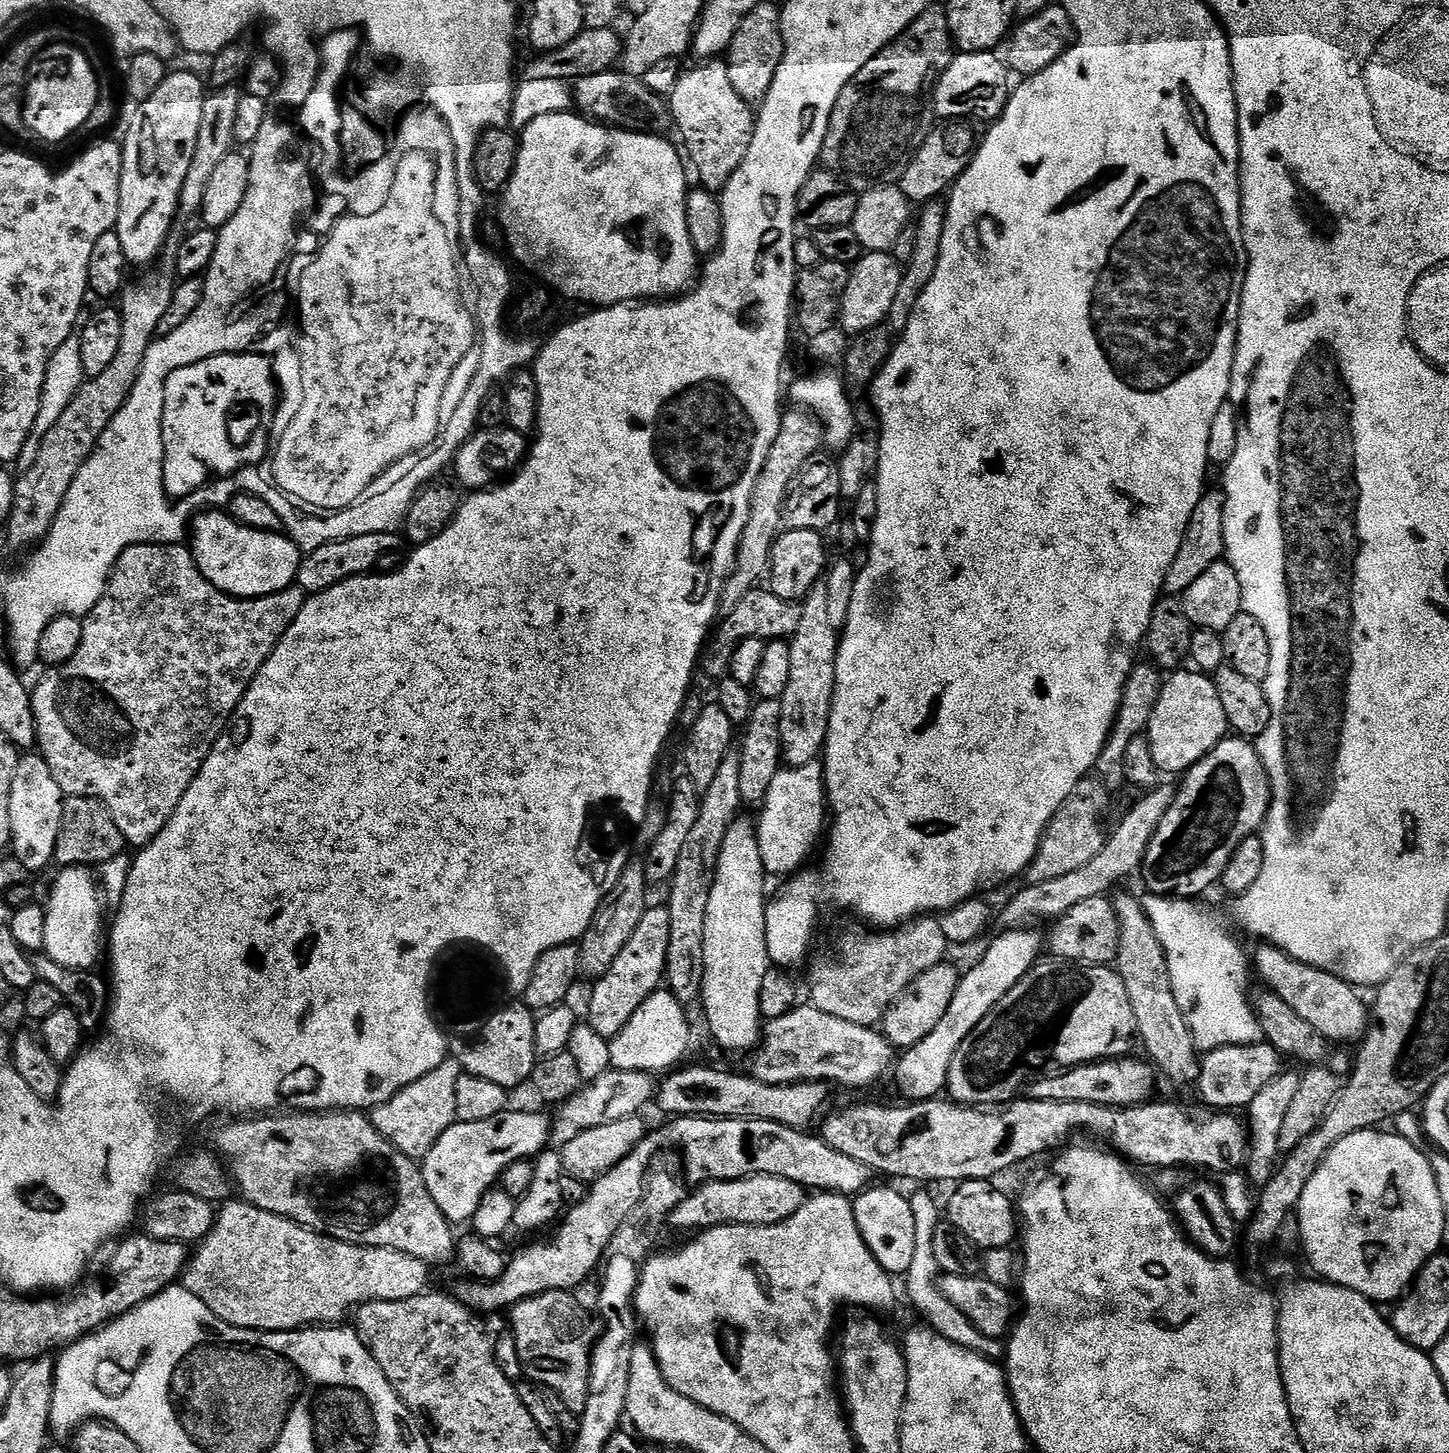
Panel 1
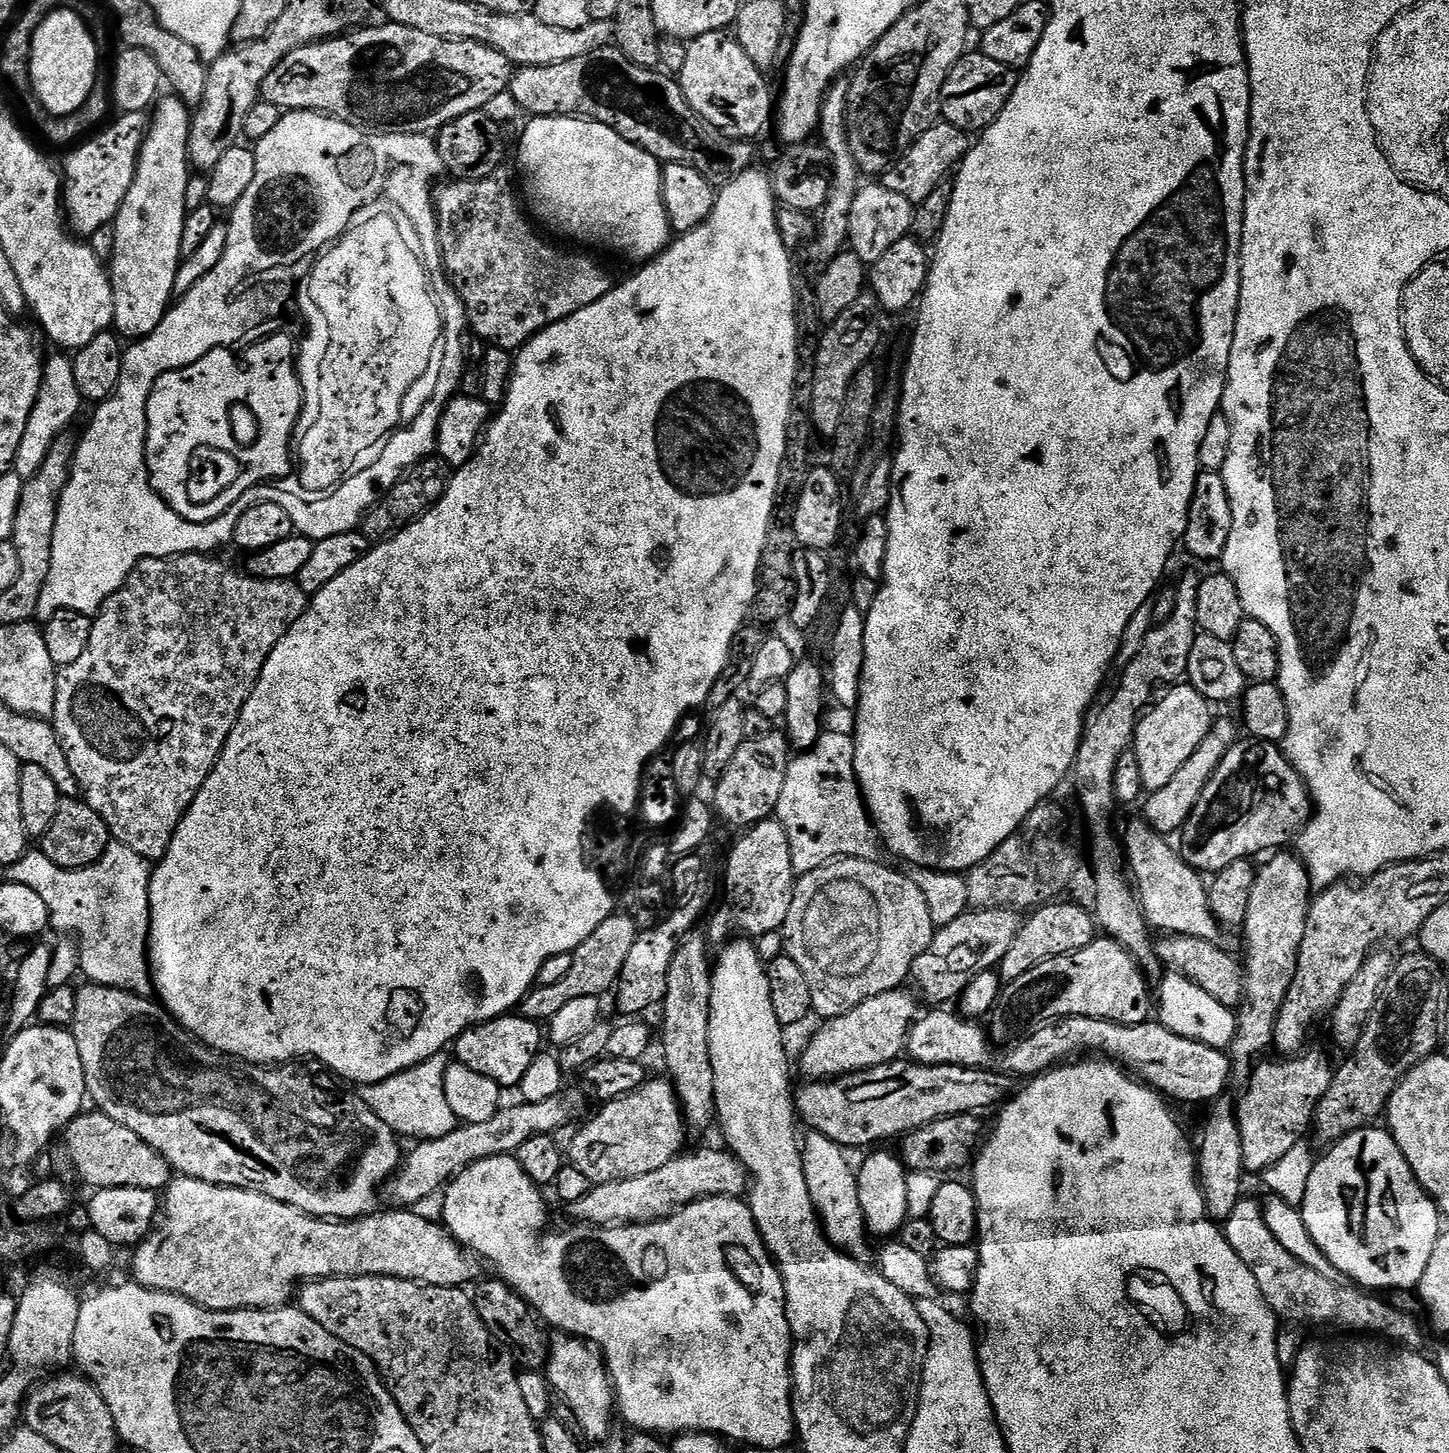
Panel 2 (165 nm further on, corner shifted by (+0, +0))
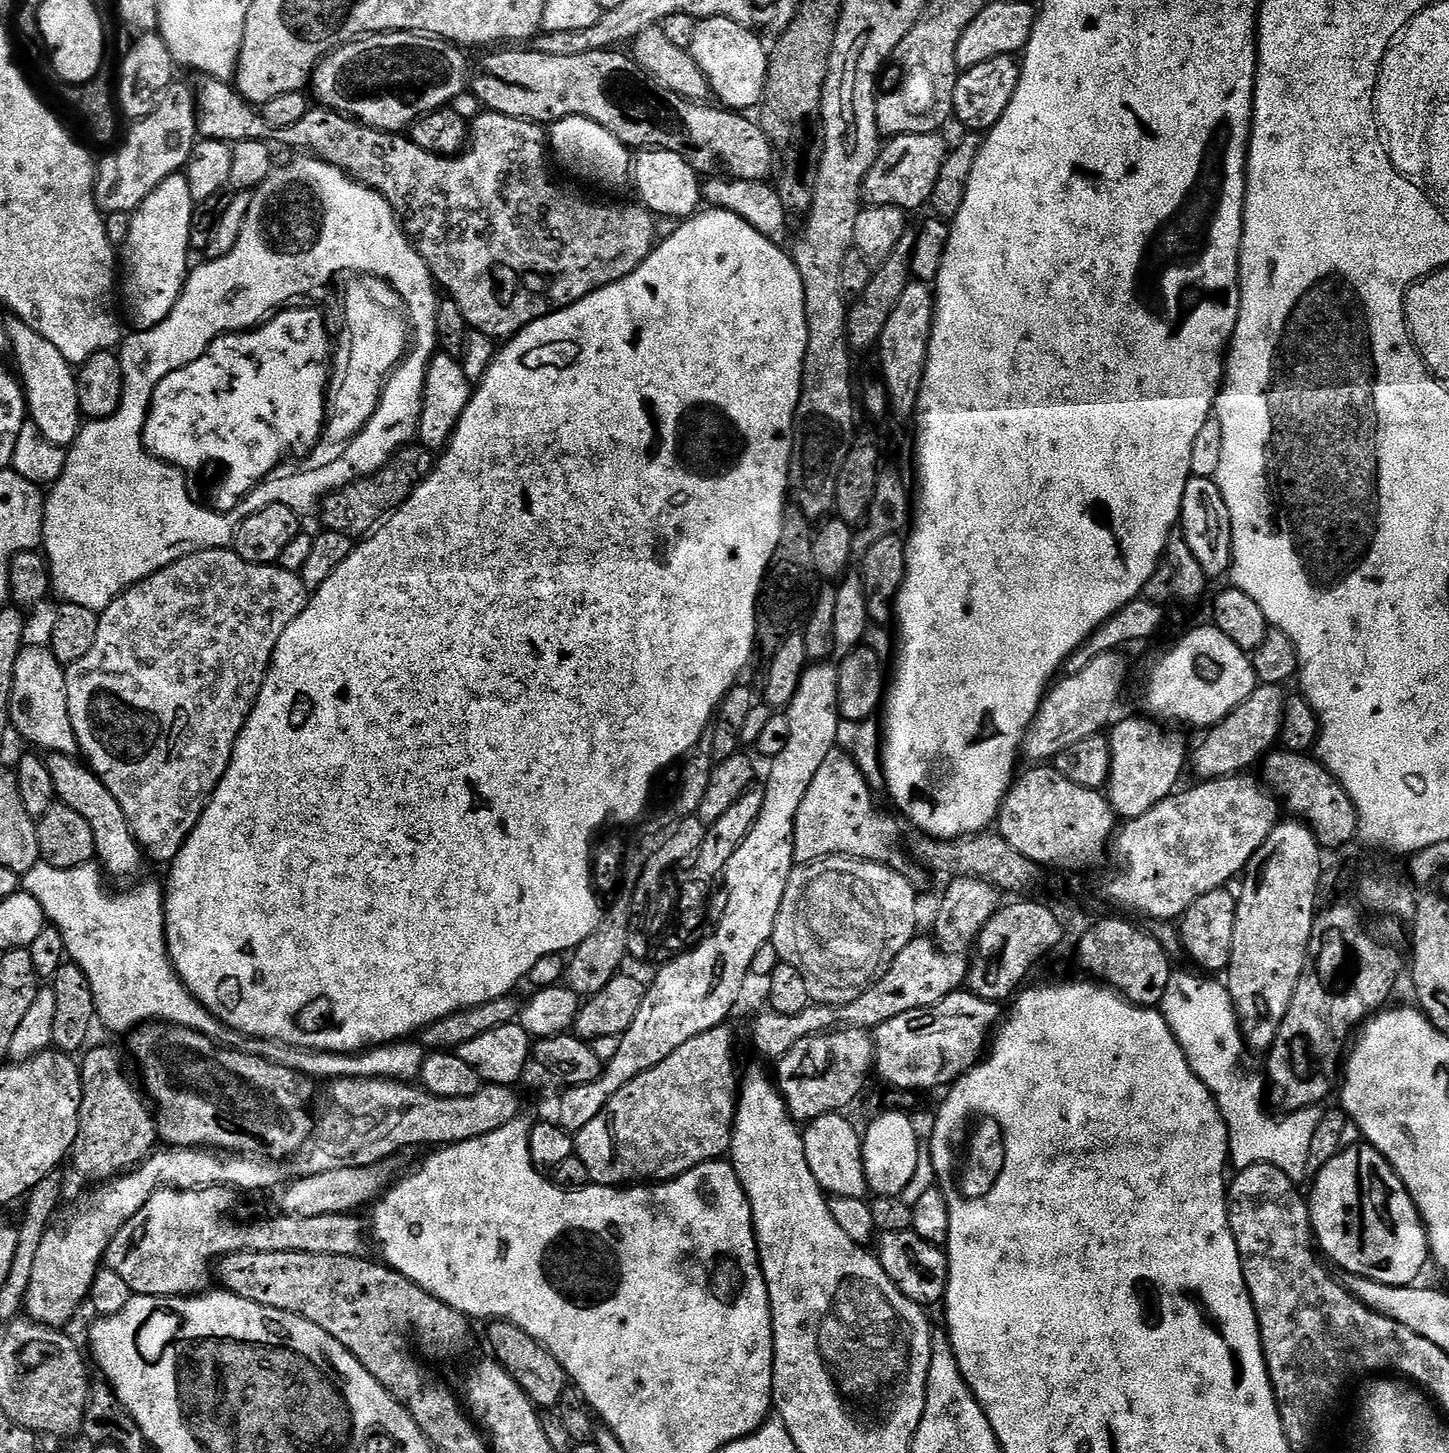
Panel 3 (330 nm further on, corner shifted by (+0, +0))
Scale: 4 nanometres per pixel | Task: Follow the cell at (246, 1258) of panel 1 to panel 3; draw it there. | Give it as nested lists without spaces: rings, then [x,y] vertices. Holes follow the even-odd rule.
[[[223,1186],[214,1188],[159,1188],[150,1198],[150,1202],[146,1202],[146,1206],[142,1206],[142,1210],[138,1210],[138,1214],[134,1214],[134,1218],[130,1218],[130,1222],[121,1226],[118,1234],[114,1234],[114,1238],[108,1244],[108,1249],[104,1252],[103,1263],[108,1270],[118,1274],[126,1282],[129,1290],[137,1296],[194,1296],[209,1291],[211,1284],[208,1283],[211,1280],[213,1283],[214,1280],[214,1262],[219,1261],[222,1256],[229,1256],[235,1252],[305,1252],[306,1254],[334,1254],[335,1256],[364,1256],[366,1252],[364,1247],[370,1244],[369,1237],[366,1235],[365,1221],[363,1224],[358,1218],[359,1215],[356,1214],[319,1216],[318,1218],[279,1214],[280,1216],[272,1216],[269,1220],[256,1220],[253,1224],[239,1224],[238,1221],[231,1220],[227,1216],[227,1212],[232,1208],[232,1196],[234,1196],[233,1189]]]

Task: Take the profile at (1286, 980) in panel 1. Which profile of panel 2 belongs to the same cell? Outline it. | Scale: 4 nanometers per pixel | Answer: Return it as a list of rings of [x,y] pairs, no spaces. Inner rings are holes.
[[[1140,818],[1122,836],[1126,864],[1134,881],[1136,895],[1140,897],[1144,917],[1148,919],[1149,929],[1160,934],[1206,938],[1206,942],[1220,943],[1227,952],[1235,953],[1235,942],[1228,936],[1220,937],[1222,925],[1208,901],[1205,877],[1190,867],[1179,851],[1168,843],[1165,837]]]

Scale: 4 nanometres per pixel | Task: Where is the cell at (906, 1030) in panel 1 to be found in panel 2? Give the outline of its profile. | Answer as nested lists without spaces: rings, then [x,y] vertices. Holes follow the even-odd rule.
[[[904,991],[883,992],[874,998],[866,998],[866,1002],[854,1006],[854,1010],[845,1016],[825,1019],[800,1056],[800,1072],[804,1078],[809,1081],[834,1080],[849,1072],[861,1072],[901,1059],[908,1042],[908,1031],[918,1019],[917,997]]]

